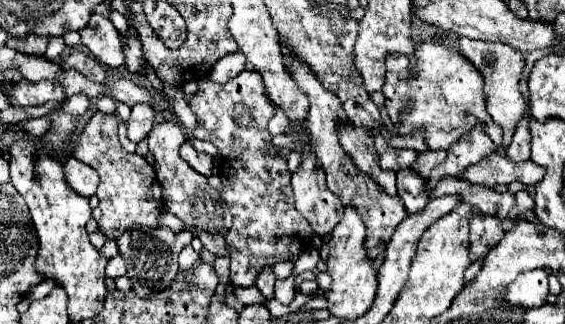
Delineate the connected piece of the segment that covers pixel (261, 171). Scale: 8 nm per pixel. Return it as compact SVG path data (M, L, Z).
M241 71L223 87L201 79L189 107L199 119L199 129L193 131L193 137L211 141L221 153L221 199L233 215L233 225L227 231L231 283L235 287L251 287L261 267L287 259L295 263L303 249L309 247L307 235L311 233L307 219L295 209L287 161L279 155L267 155L267 147L271 147L267 121L275 115L275 109L265 95L265 85L257 71Z

